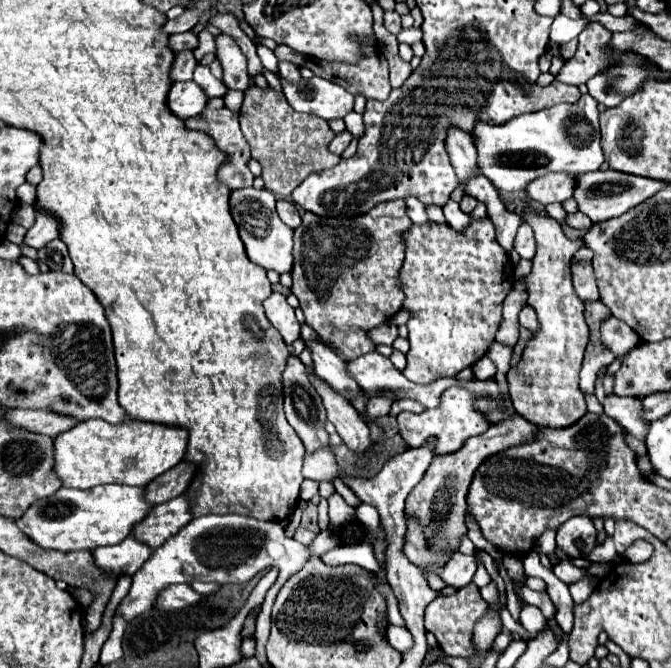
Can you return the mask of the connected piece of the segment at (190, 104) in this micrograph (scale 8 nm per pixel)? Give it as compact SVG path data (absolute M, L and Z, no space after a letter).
M183 81L183 83L173 83L169 91L169 109L173 115L179 119L189 119L193 115L199 115L209 97L205 95L203 87L199 87L195 81Z

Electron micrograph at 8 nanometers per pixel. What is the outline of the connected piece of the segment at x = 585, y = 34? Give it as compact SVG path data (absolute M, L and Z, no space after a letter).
M595 22L587 25L578 36L575 57L561 67L557 79L567 85L581 85L593 75L605 71L607 57L615 55L615 51L609 47L609 41L611 33L605 27Z

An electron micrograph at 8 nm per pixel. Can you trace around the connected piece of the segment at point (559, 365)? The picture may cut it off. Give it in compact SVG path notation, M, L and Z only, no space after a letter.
M527 211L525 221L529 221L535 231L537 253L533 257L531 273L519 281L529 285L529 305L537 311L539 331L523 349L521 361L507 371L507 385L521 417L537 427L559 429L577 423L587 413L585 397L579 391L579 371L589 339L589 327L583 317L585 307L577 299L569 279L571 257L575 251L585 247L585 243L583 239L567 239L561 225L551 217L539 217Z

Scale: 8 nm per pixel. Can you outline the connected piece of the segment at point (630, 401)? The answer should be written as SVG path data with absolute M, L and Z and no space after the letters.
M607 395L603 401L605 415L621 423L625 429L629 429L635 437L641 441L645 439L649 425L641 421L641 403L639 399L633 397L617 397L617 395Z

